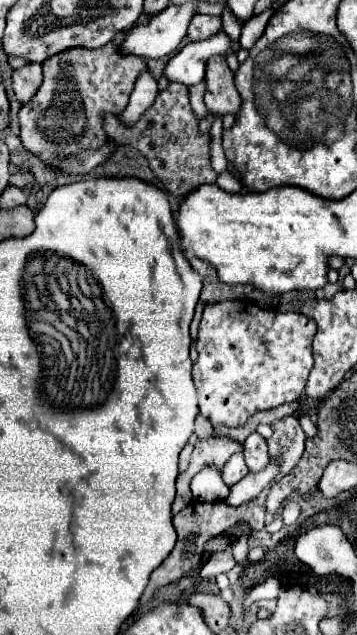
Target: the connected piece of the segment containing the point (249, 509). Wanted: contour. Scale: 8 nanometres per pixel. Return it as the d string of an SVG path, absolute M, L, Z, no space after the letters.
M264 489L256 499L240 505L240 507L228 507L228 503L220 501L220 503L200 503L200 501L192 501L188 507L184 507L178 515L174 515L174 527L176 527L176 533L178 533L178 541L176 541L176 547L172 549L172 553L152 571L150 575L150 581L146 585L146 591L144 591L144 603L148 603L148 599L152 597L152 593L162 587L162 585L168 585L168 583L174 583L178 581L180 577L184 577L186 573L190 573L198 563L200 563L200 555L202 555L202 549L204 549L204 543L216 535L220 535L222 531L234 527L238 521L246 521L250 523L250 527L254 531L260 531L264 527L264 515L266 515L266 495L268 495L268 489Z

